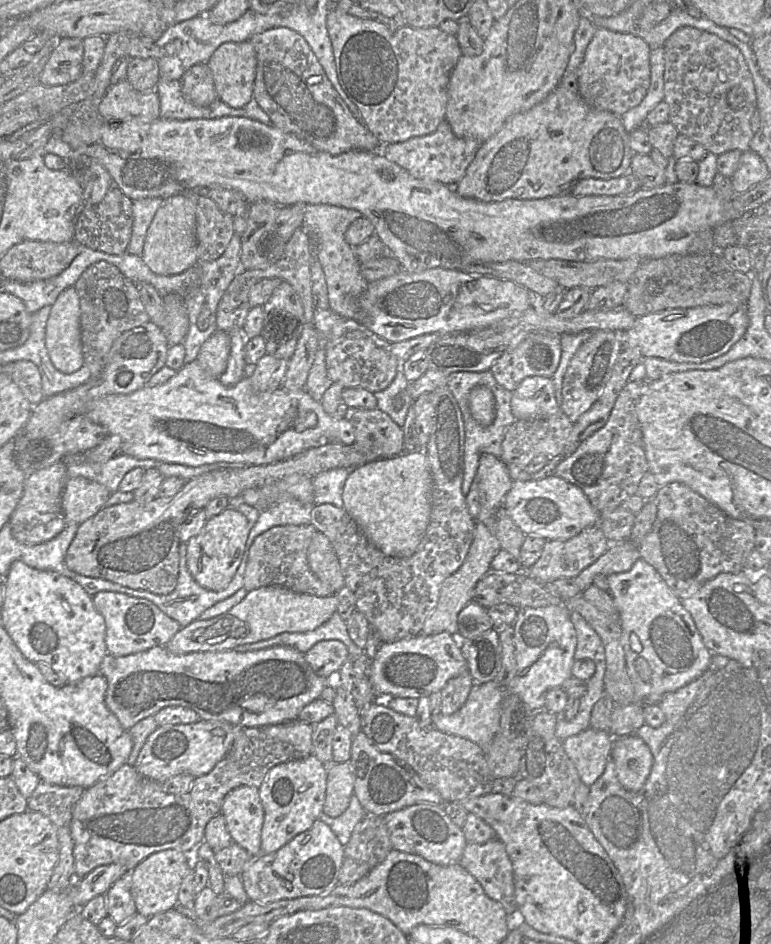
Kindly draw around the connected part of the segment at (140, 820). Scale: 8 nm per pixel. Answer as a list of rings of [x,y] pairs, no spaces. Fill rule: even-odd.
[[[299,720],[262,727],[234,727],[234,741],[227,755],[209,773],[195,778],[190,790],[183,795],[166,792],[160,782],[142,775],[135,766],[125,763],[110,776],[86,788],[73,808],[70,828],[74,843],[75,879],[85,877],[101,865],[112,863],[124,866],[129,873],[142,860],[162,850],[194,853],[204,841],[207,823],[221,813],[225,796],[242,785],[259,788],[274,766],[311,755],[312,733],[313,725]]]

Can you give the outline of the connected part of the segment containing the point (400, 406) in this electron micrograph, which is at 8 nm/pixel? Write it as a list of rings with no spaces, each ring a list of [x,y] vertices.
[[[399,364],[393,381],[384,390],[373,393],[377,400],[377,409],[386,413],[398,426],[405,423],[409,407],[414,400],[406,393],[409,381],[403,374],[403,364]]]

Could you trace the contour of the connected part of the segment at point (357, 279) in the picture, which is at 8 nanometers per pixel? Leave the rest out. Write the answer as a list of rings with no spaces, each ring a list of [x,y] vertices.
[[[307,203],[304,205],[304,217],[301,225],[301,229],[314,243],[322,265],[330,308],[344,318],[360,322],[362,322],[362,315],[358,307],[358,299],[366,291],[369,282],[360,273],[360,263],[354,255],[352,246],[345,240],[345,232],[350,224],[361,216],[362,214],[354,209],[330,204]]]

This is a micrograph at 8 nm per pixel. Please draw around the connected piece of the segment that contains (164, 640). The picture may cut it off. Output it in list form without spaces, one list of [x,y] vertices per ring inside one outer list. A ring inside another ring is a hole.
[[[110,591],[98,592],[92,599],[105,620],[107,654],[113,656],[126,656],[155,646],[165,646],[181,628],[177,621],[146,599]]]

